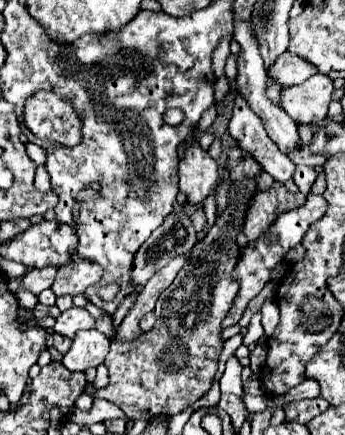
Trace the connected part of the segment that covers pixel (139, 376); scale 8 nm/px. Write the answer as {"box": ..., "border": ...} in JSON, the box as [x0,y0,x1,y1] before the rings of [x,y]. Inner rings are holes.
{"box":[85,147,263,419],"border":[[[231,147],[227,157],[229,171],[229,201],[219,213],[209,233],[195,243],[189,263],[177,273],[177,279],[159,295],[155,307],[155,325],[137,343],[123,347],[123,341],[111,339],[111,351],[105,359],[109,367],[109,385],[97,389],[86,385],[85,393],[115,403],[127,419],[177,415],[193,407],[213,385],[219,355],[223,351],[223,319],[229,313],[239,283],[233,279],[233,269],[241,259],[237,235],[243,231],[245,213],[257,195],[257,177],[263,173],[261,163],[241,147]]]}

